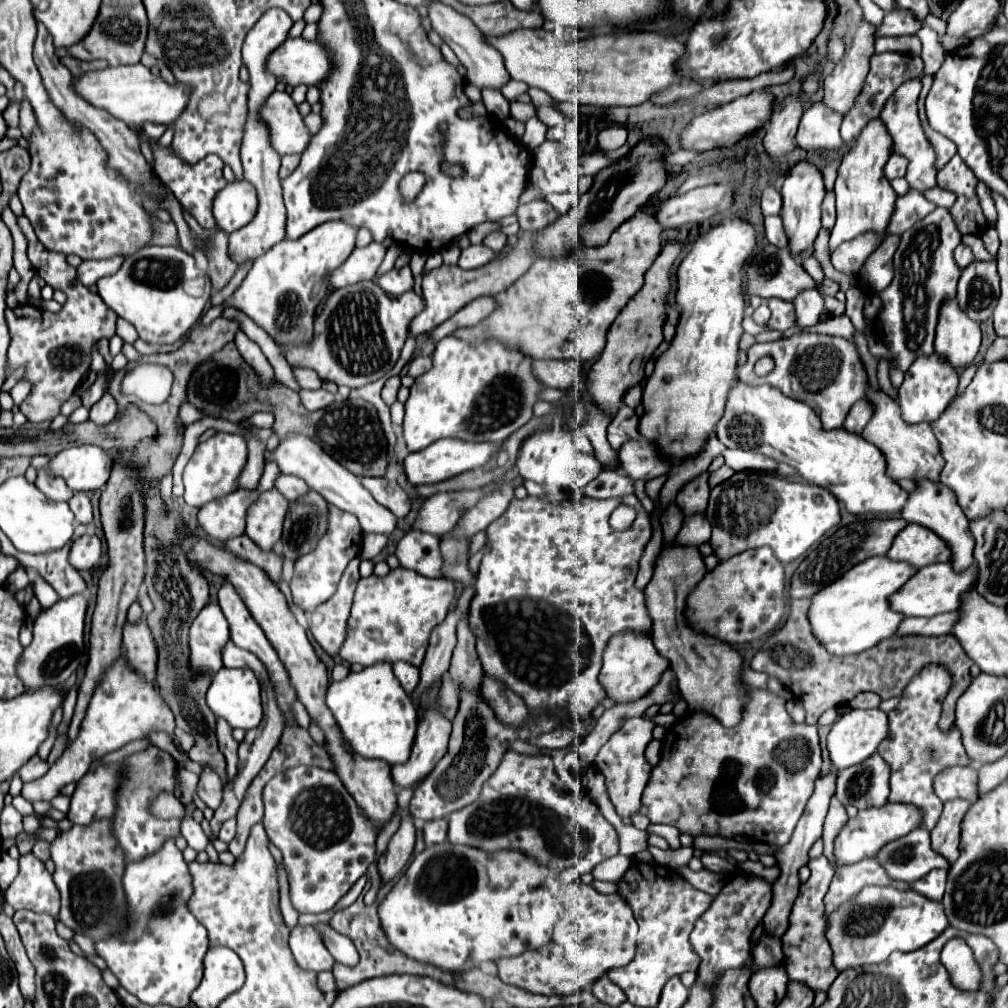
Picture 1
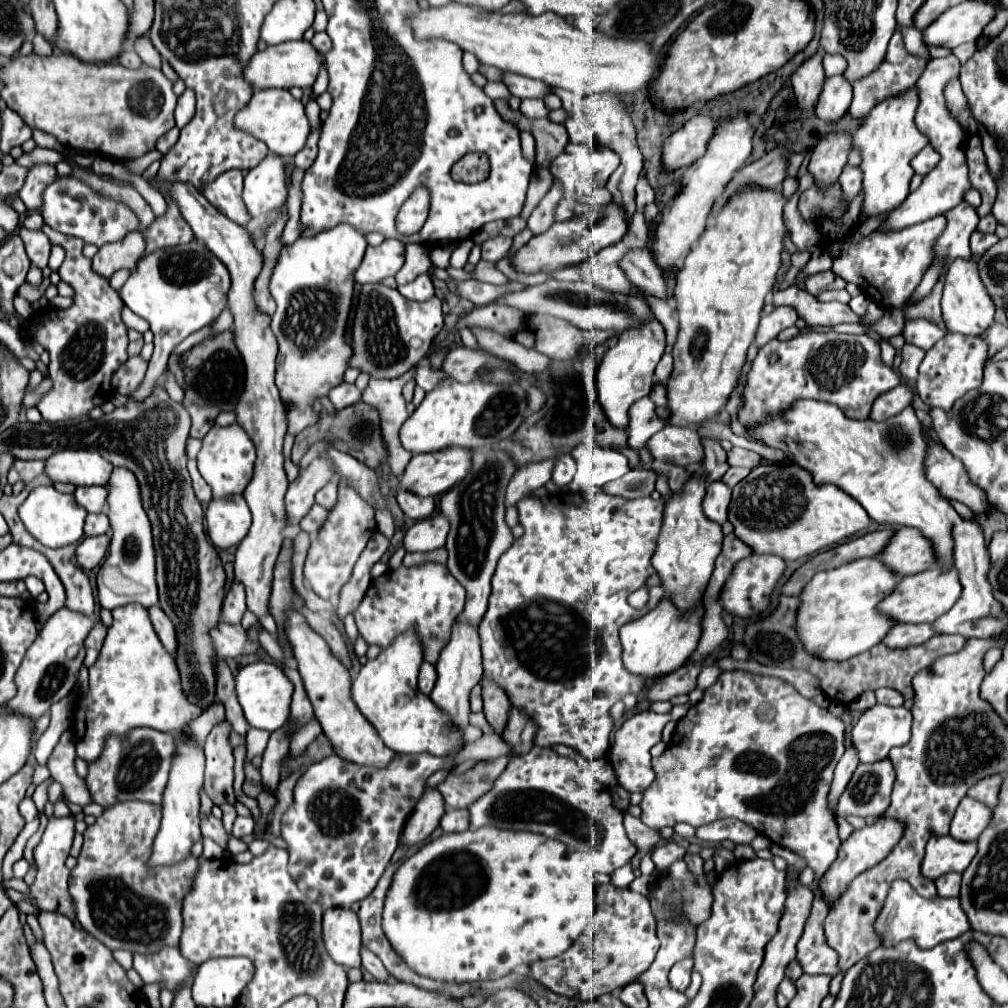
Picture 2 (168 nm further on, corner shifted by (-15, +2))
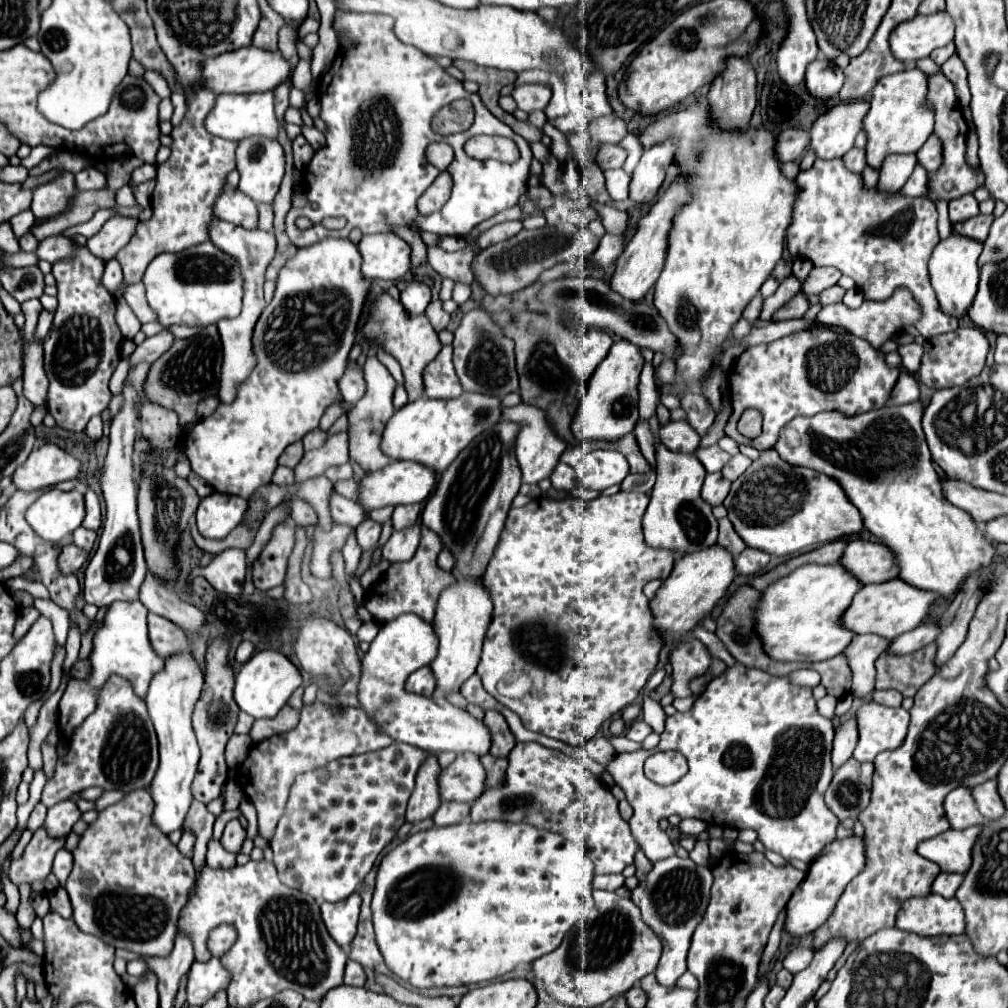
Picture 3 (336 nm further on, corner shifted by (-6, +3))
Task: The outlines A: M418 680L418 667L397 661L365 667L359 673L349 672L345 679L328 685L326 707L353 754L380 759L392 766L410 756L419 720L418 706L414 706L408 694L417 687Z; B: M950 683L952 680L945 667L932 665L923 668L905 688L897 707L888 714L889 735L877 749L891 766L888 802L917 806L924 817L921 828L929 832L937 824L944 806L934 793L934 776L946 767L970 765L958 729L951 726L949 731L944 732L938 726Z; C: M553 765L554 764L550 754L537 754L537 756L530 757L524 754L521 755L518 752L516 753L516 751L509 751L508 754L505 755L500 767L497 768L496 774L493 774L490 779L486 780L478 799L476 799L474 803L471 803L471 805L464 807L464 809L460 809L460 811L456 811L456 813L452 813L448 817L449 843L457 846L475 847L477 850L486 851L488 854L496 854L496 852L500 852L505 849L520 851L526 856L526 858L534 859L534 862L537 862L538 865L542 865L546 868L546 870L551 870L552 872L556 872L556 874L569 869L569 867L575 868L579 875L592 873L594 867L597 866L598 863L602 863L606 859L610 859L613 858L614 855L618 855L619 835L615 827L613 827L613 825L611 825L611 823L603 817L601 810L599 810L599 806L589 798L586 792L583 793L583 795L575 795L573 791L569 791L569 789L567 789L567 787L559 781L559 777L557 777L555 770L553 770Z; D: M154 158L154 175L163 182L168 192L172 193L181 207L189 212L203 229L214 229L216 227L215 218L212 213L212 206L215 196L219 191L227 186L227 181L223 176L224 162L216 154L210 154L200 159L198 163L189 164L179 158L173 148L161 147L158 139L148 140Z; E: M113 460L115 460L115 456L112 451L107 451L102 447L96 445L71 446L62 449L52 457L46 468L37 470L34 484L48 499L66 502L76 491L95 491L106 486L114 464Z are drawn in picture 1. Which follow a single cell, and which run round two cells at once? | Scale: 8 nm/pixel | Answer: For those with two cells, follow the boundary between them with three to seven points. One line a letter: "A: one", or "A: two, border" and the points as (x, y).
A: two, border (391, 664), (390, 667), (396, 680), (408, 693)
B: one
C: one
D: one
E: two, border (47, 467), (49, 471), (59, 476), (74, 491)

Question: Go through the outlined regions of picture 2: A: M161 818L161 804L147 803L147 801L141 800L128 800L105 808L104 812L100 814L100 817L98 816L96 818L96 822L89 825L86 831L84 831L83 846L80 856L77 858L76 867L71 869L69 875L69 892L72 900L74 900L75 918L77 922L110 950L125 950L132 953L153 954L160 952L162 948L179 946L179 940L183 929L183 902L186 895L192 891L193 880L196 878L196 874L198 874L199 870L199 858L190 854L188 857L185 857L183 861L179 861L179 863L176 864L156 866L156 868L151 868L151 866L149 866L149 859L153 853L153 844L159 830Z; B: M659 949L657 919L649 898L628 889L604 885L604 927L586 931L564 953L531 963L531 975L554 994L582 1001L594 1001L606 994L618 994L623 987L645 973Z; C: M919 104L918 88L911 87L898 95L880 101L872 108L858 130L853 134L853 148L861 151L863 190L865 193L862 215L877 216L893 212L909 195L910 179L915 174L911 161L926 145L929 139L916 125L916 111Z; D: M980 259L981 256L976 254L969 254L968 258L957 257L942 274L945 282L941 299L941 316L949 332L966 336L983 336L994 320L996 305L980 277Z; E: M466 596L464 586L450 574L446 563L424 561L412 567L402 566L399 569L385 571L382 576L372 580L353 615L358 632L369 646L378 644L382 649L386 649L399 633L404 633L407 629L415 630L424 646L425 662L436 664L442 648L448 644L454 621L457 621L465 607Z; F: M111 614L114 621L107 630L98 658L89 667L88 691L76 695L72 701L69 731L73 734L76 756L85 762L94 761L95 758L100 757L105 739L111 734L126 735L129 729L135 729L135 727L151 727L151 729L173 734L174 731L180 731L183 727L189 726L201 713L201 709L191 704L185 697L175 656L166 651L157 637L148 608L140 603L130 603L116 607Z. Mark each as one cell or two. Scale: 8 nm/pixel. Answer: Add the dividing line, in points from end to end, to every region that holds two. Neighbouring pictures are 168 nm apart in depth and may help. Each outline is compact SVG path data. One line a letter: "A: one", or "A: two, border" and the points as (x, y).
A: one
B: one
C: one
D: one
E: one
F: one

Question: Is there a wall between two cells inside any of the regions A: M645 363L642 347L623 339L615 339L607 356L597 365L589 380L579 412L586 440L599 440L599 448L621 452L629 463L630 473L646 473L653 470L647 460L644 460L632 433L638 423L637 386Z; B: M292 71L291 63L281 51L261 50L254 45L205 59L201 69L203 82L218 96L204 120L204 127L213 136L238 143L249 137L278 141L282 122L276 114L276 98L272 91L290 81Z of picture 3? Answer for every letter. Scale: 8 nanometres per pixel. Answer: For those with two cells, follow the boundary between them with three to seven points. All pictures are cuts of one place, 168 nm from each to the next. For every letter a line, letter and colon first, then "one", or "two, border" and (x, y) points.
A: two, border (631, 433), (626, 433), (615, 440), (604, 440), (601, 442)
B: two, border (271, 91), (249, 93), (225, 92), (217, 94)

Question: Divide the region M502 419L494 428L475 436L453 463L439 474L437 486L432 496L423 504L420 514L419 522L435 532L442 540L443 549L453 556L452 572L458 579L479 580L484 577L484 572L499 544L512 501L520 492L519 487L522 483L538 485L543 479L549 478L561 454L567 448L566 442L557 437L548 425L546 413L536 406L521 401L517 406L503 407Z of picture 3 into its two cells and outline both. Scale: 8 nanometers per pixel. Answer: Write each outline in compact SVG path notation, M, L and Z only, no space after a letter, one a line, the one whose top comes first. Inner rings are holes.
M523 401L514 407L503 407L504 421L515 422L520 427L515 439L515 457L521 469L522 483L538 485L543 479L549 478L557 466L561 454L567 448L566 442L554 434L547 423L546 413L536 406Z
M499 421L494 428L481 432L461 450L457 458L439 474L437 486L432 496L423 504L420 523L429 528L442 540L443 549L451 553L454 558L452 572L458 579L479 580L484 577L484 572L495 553L503 533L508 512L512 508L513 499L520 492L522 475L517 457L515 457L515 439L520 427L515 422Z

